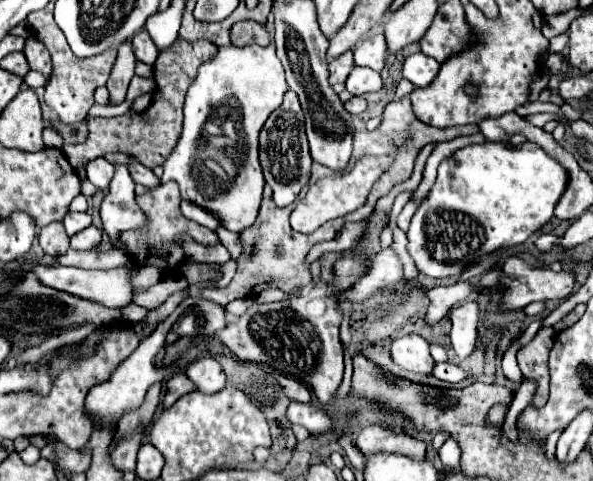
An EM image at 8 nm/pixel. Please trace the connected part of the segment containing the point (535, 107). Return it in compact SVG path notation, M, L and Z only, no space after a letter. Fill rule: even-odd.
M541 101L535 102L527 102L516 108L515 112L523 117L531 114L537 113L552 113L552 114L560 114L560 110L558 105L553 104L551 102L544 103Z

